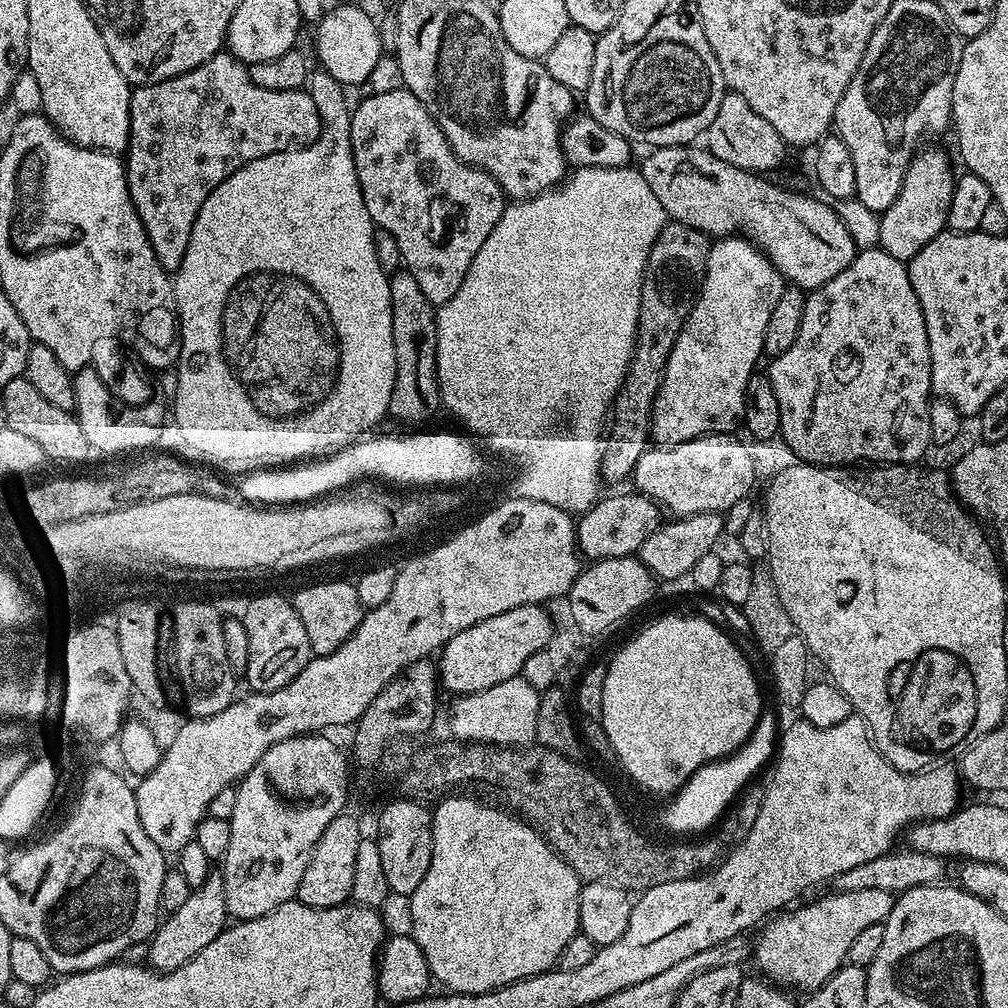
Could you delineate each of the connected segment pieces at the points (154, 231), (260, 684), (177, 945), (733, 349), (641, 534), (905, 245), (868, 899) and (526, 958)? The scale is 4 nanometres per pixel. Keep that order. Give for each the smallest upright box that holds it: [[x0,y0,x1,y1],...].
[[126,50,320,274],[242,596,312,692],[147,870,228,972],[651,234,786,445],[575,490,662,562],[879,148,956,262],[754,890,894,994],[410,794,582,996]]

